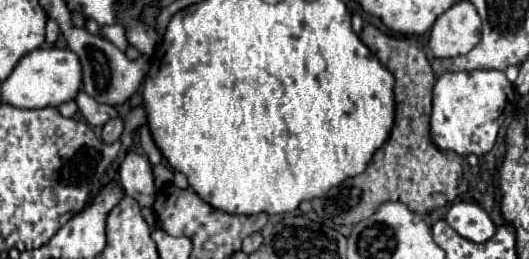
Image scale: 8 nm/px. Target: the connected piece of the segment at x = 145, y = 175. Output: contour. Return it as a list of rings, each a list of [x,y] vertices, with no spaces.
[[[129,152],[119,166],[119,182],[127,196],[135,198],[141,208],[151,208],[155,202],[153,168],[147,158]]]

